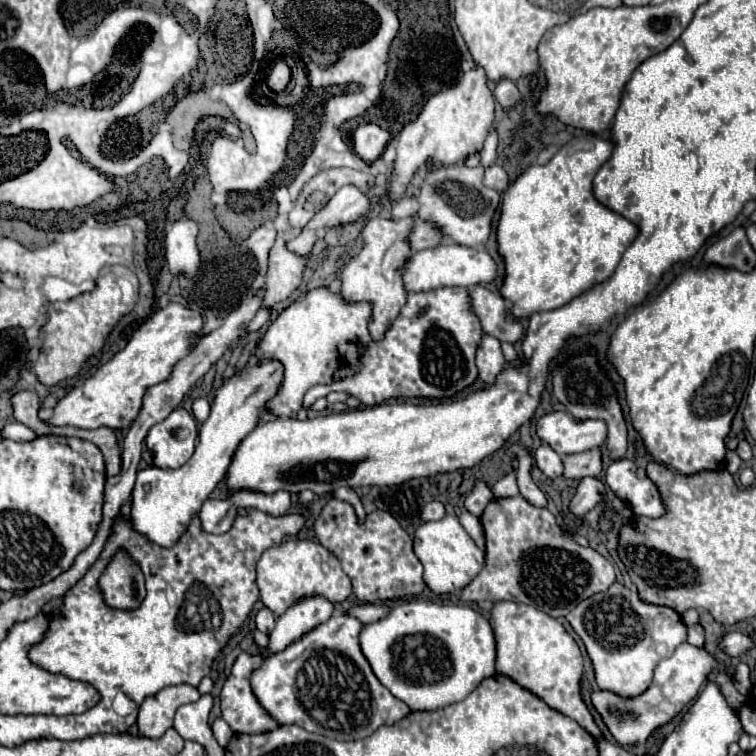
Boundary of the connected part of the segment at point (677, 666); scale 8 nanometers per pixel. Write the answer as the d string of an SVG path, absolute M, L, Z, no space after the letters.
M682 642L670 658L664 658L654 672L652 686L636 696L636 698L622 698L608 690L598 690L592 694L592 704L600 712L602 720L606 722L608 730L622 746L632 746L638 742L646 742L646 738L662 724L670 722L700 690L700 686L708 680L710 672L718 668L716 656L712 656L704 646L692 646Z

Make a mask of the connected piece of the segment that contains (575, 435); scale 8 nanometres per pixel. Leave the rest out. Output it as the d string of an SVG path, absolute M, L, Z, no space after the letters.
M550 412L536 422L538 436L558 454L576 454L606 442L606 422L598 418L576 420L568 412Z

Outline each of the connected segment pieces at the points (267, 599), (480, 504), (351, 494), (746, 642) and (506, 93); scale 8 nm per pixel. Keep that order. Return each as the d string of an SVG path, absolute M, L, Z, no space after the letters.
M286 540L282 546L266 550L258 562L256 582L260 588L260 600L276 618L298 602L298 598L322 596L332 604L340 604L352 594L350 578L340 568L338 558L322 544L310 540Z
M478 480L478 482L474 484L474 488L472 488L472 492L468 494L468 498L464 500L464 506L466 506L466 510L472 512L474 516L480 516L480 514L484 512L486 504L488 504L492 498L494 498L494 494L492 494L490 486L488 486L484 480Z
M338 488L338 490L334 490L332 494L334 494L338 500L346 500L346 502L350 502L350 504L354 506L356 514L358 514L358 522L364 522L366 512L364 512L362 502L360 502L360 498L356 496L356 492L354 492L354 490L350 490L350 488Z
M730 632L722 638L722 648L726 654L730 656L740 656L742 652L746 652L750 646L752 646L752 640L740 632Z
M500 80L494 90L496 102L500 102L502 108L512 108L518 100L522 100L522 94L518 92L516 84L512 80Z

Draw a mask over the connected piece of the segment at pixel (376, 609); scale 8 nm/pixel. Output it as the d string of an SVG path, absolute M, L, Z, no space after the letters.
M360 604L360 606L352 608L348 614L356 616L364 624L370 624L370 622L376 622L378 618L384 618L386 612L388 612L388 608L384 608L384 604Z

